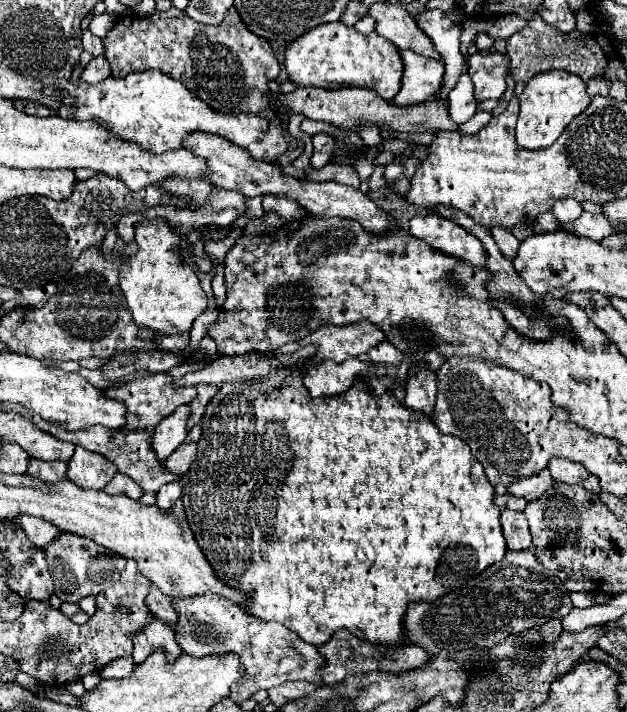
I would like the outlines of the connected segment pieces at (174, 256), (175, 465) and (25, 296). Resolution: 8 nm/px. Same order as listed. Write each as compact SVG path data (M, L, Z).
M164 218L142 220L134 226L134 232L136 232L138 252L136 252L136 256L130 256L126 266L120 270L122 292L126 296L126 302L128 302L128 308L132 312L134 322L140 326L148 326L160 334L188 332L192 328L192 322L206 310L206 294L200 286L196 272L182 258L182 236Z
M196 424L196 426L188 432L186 440L182 442L182 446L176 448L176 450L166 458L166 468L168 468L170 472L182 476L182 474L190 468L190 464L192 464L194 458L196 458L198 438L200 438L200 426Z
M48 282L41 287L24 288L21 290L21 305L24 307L35 307L36 304L46 302L57 292L55 282Z

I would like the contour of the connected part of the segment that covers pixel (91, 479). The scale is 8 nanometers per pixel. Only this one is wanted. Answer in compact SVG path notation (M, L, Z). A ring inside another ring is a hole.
M76 448L68 462L68 480L84 488L104 488L116 474L116 466L102 454Z

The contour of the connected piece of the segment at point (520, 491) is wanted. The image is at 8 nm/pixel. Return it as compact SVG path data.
M548 468L534 474L532 478L526 478L526 480L520 480L520 482L514 482L512 486L508 486L508 492L514 494L514 496L520 496L520 498L526 498L528 502L540 498L550 486L552 486L552 476L548 474Z

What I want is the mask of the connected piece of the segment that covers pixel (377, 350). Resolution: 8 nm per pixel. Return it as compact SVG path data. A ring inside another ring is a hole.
M388 340L380 342L378 346L374 346L374 348L366 354L368 360L372 360L374 364L384 364L384 366L388 366L388 364L400 366L400 358L402 358L402 356L404 356L404 354L400 354Z

